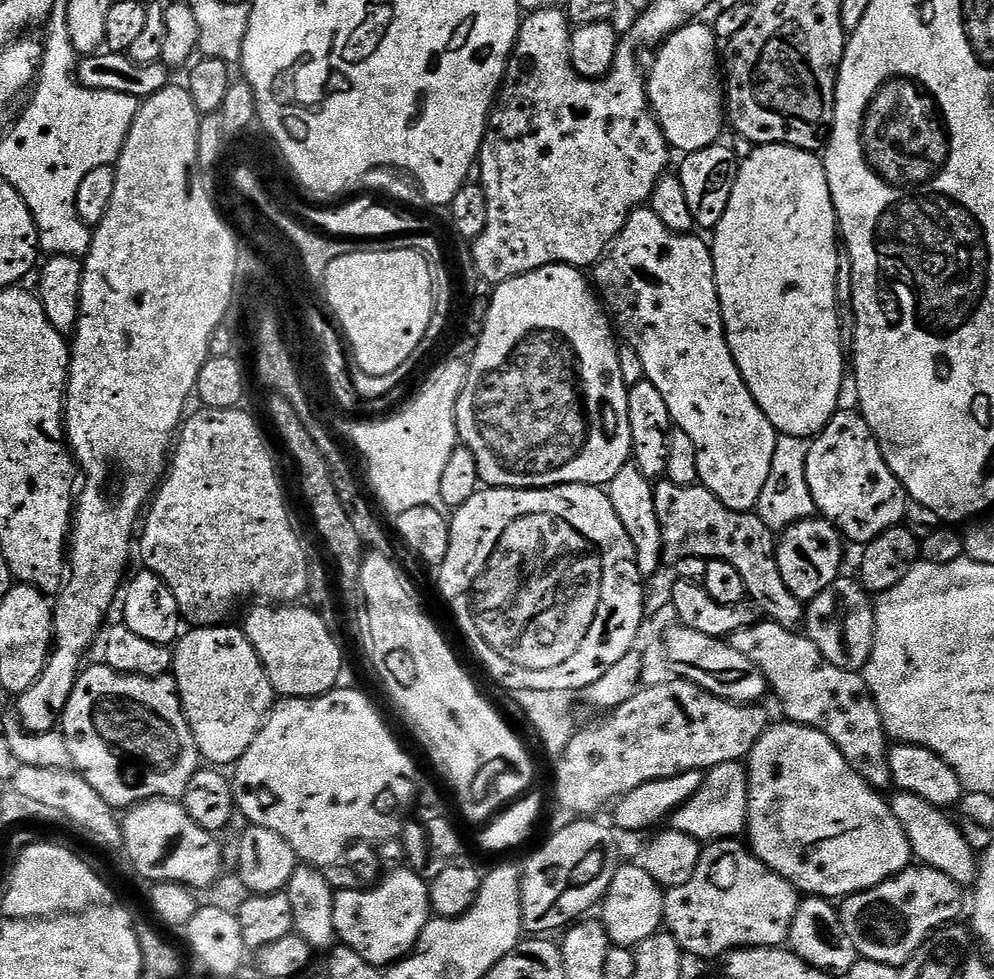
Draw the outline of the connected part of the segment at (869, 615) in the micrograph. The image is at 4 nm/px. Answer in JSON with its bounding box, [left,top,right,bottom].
[803,579,876,673]

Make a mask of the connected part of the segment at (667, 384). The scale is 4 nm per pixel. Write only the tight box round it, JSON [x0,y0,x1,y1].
[595,206,778,511]

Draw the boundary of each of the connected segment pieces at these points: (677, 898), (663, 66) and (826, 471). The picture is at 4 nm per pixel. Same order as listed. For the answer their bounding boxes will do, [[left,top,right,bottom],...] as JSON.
[[664,839,801,958],[646,22,726,154],[806,410,910,546]]

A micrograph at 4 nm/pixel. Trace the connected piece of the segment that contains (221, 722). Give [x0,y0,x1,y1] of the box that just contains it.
[170,627,274,766]

